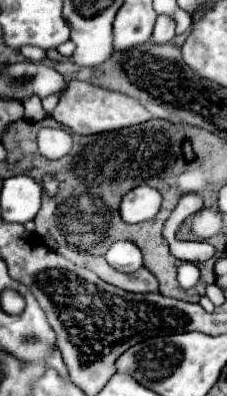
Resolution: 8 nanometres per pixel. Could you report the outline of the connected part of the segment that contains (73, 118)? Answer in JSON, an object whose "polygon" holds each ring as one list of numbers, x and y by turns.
{"polygon":[[72,79,66,85,66,93,62,93,58,105,54,107,52,117,78,135,94,135,94,133,104,133,104,131,114,131,114,129,144,123,152,115,144,109,144,105,140,101,136,101,132,97,126,97,122,93,106,91,106,89,100,89,96,85]]}

